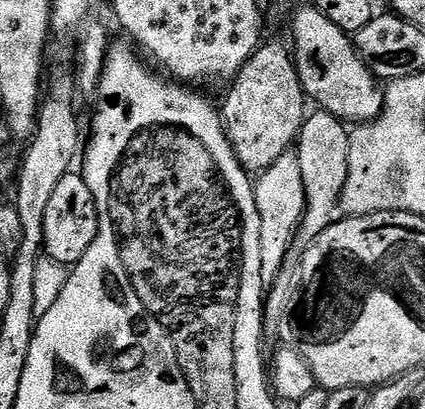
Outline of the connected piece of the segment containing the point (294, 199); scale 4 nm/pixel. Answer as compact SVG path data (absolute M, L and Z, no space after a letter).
M291 151L281 155L281 159L277 159L264 173L258 174L253 188L260 215L261 279L264 286L270 287L279 276L279 269L295 241L295 233L303 218L303 208L307 205L298 156Z

